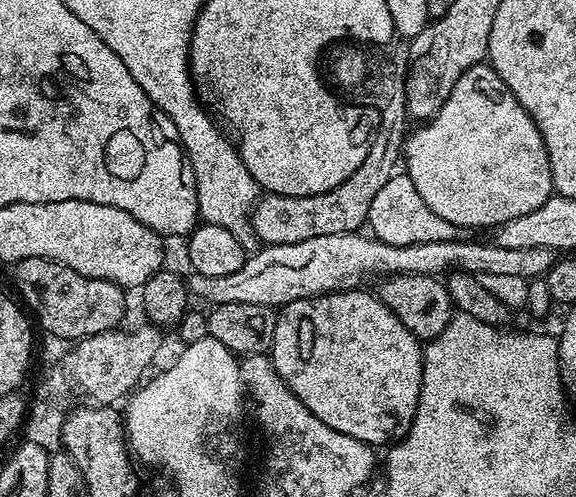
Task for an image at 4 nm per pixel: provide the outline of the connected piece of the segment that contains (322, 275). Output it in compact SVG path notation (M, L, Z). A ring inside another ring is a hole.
M367 233L335 234L334 236L314 236L314 240L302 240L302 244L278 244L277 246L261 245L255 252L245 257L238 272L230 276L204 276L193 273L187 279L188 289L202 301L212 306L222 304L262 304L273 308L283 308L294 300L317 298L323 294L334 294L337 290L354 290L365 285L367 278L379 279L381 276L396 274L430 274L444 276L451 271L469 271L476 275L494 274L498 276L522 276L529 280L547 275L548 269L558 261L557 251L539 246L538 248L502 248L493 241L474 242L440 242L408 244L406 247L395 247Z

